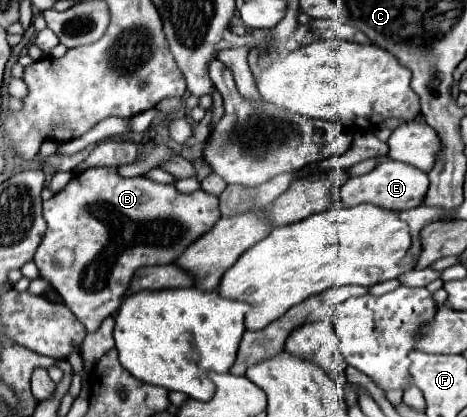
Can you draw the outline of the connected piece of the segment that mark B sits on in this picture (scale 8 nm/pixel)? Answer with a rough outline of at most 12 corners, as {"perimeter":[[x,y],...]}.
{"perimeter":[[75,175],[43,203],[35,261],[87,327],[135,269],[173,263],[219,199]]}

